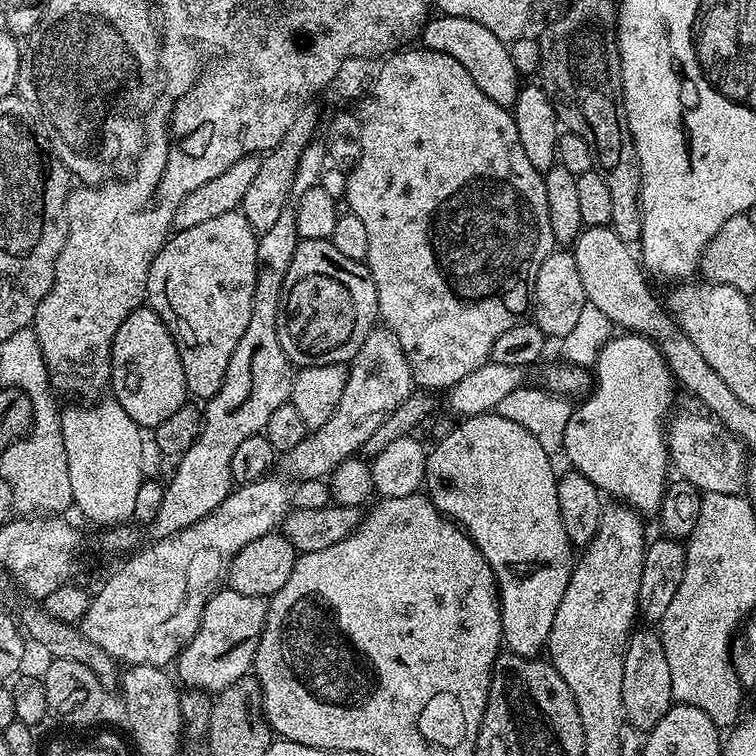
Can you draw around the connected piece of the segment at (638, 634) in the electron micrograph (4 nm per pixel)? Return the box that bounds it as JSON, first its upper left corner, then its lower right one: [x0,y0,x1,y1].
[622,627,673,730]

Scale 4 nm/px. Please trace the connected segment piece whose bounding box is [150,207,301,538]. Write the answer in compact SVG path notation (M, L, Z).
M291 207L284 208L282 214L278 214L278 222L274 222L270 230L259 233L256 241L254 306L250 310L250 323L246 326L246 334L242 334L242 338L238 340L234 354L230 356L230 366L226 366L223 386L218 390L218 394L214 394L212 399L207 401L203 409L200 433L194 446L190 446L190 450L186 450L183 456L175 461L176 473L173 474L172 481L167 481L162 506L158 506L158 514L150 525L153 537L169 536L178 530L186 530L186 526L194 526L194 522L209 516L228 497L228 493L233 491L230 458L234 458L234 450L238 450L238 446L246 438L261 435L270 414L274 414L278 406L291 401L294 365L286 350L282 350L282 342L278 342L276 319L280 309L282 286L286 282L286 270L290 270L290 258L294 258L294 250L300 241L300 235L296 232L296 214Z

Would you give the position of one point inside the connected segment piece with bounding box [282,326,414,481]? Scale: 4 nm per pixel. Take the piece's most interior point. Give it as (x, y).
(379, 379)

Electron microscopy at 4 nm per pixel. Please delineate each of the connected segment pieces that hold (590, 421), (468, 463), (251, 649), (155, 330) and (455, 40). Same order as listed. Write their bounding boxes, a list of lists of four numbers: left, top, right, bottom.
[[562,334,678,514],[423,411,574,657],[174,587,268,694],[111,306,189,430],[422,14,522,109]]

